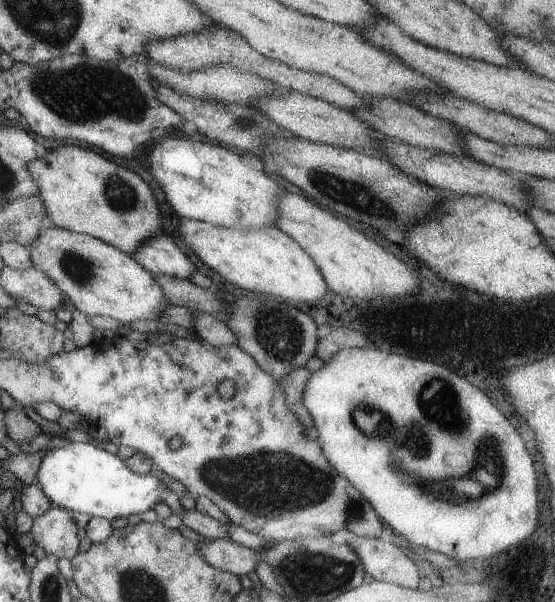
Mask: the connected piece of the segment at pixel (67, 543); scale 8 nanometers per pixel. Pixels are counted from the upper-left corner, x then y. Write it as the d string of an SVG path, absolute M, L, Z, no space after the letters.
M51 506L45 513L39 514L33 521L30 528L29 535L31 535L36 547L41 547L44 553L51 554L58 560L60 557L70 560L78 551L77 535L78 530L76 523L71 519L73 514L67 512L65 508L57 508Z

